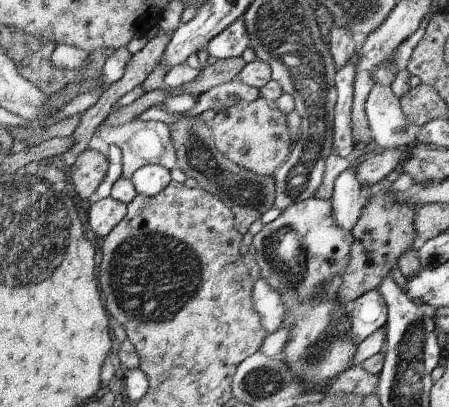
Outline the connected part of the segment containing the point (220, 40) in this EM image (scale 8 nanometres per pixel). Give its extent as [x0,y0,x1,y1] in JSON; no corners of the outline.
[206,17,250,59]

